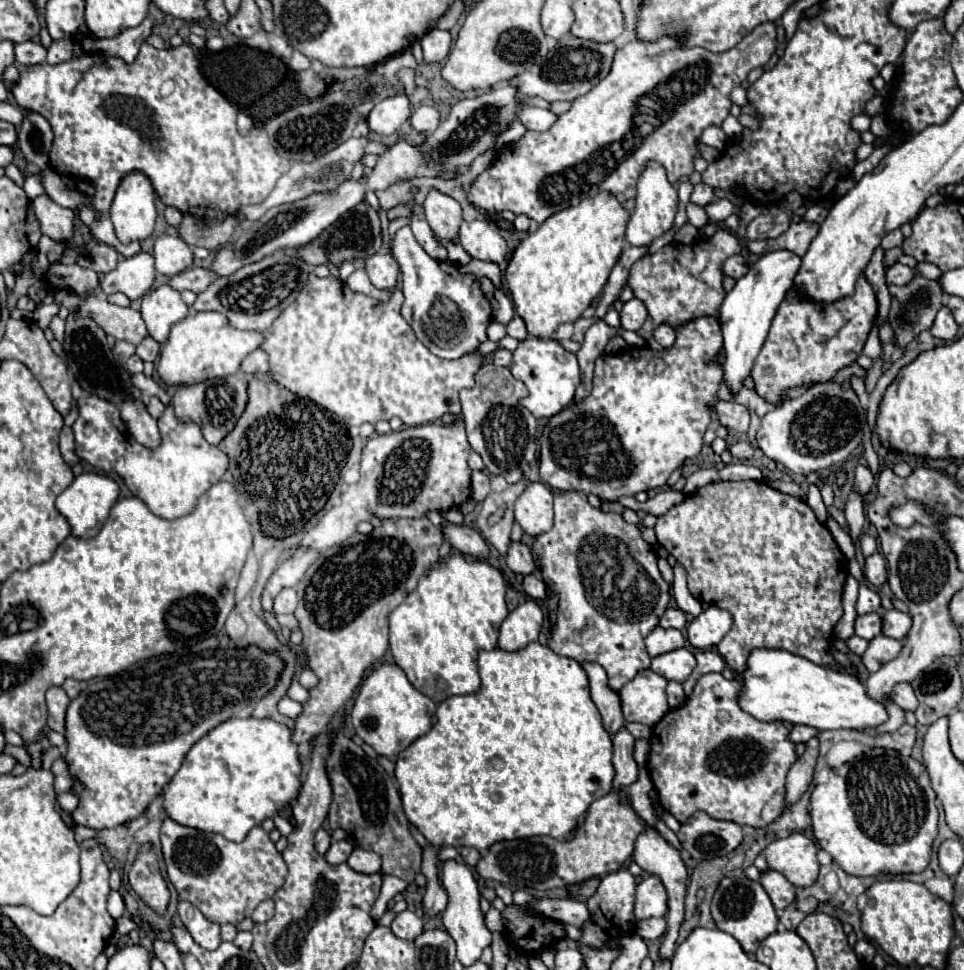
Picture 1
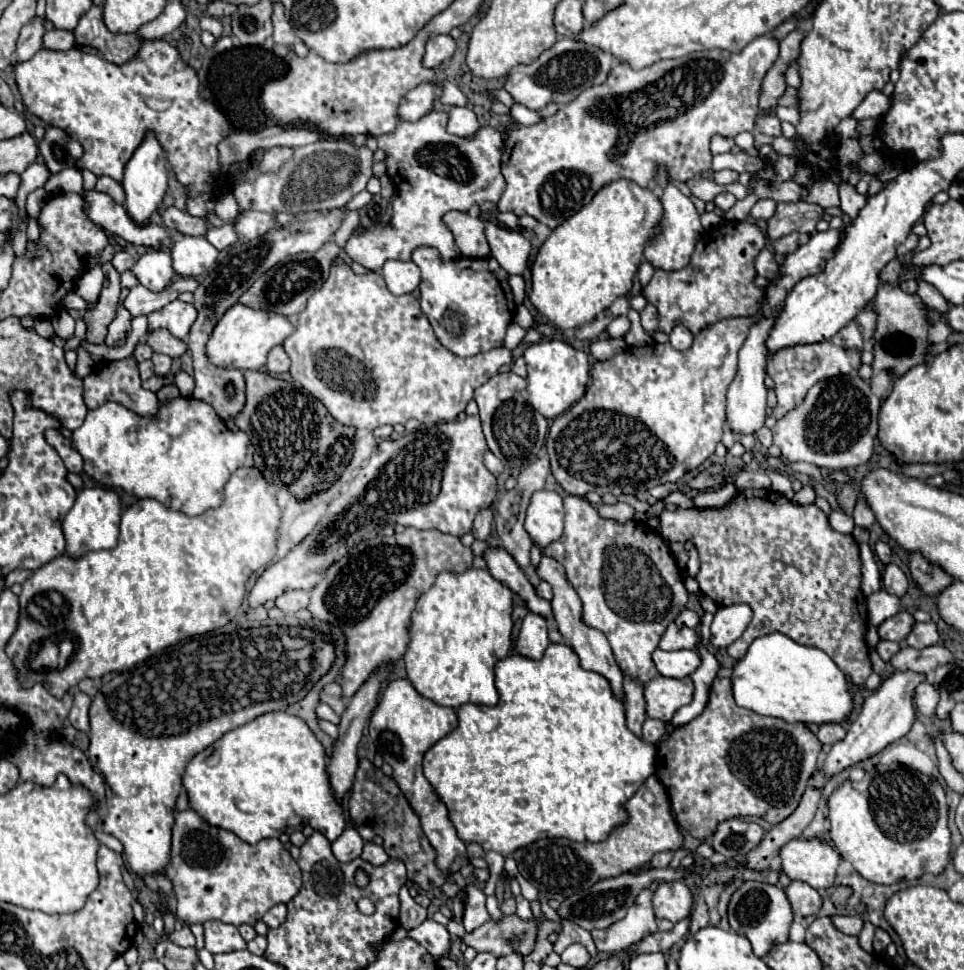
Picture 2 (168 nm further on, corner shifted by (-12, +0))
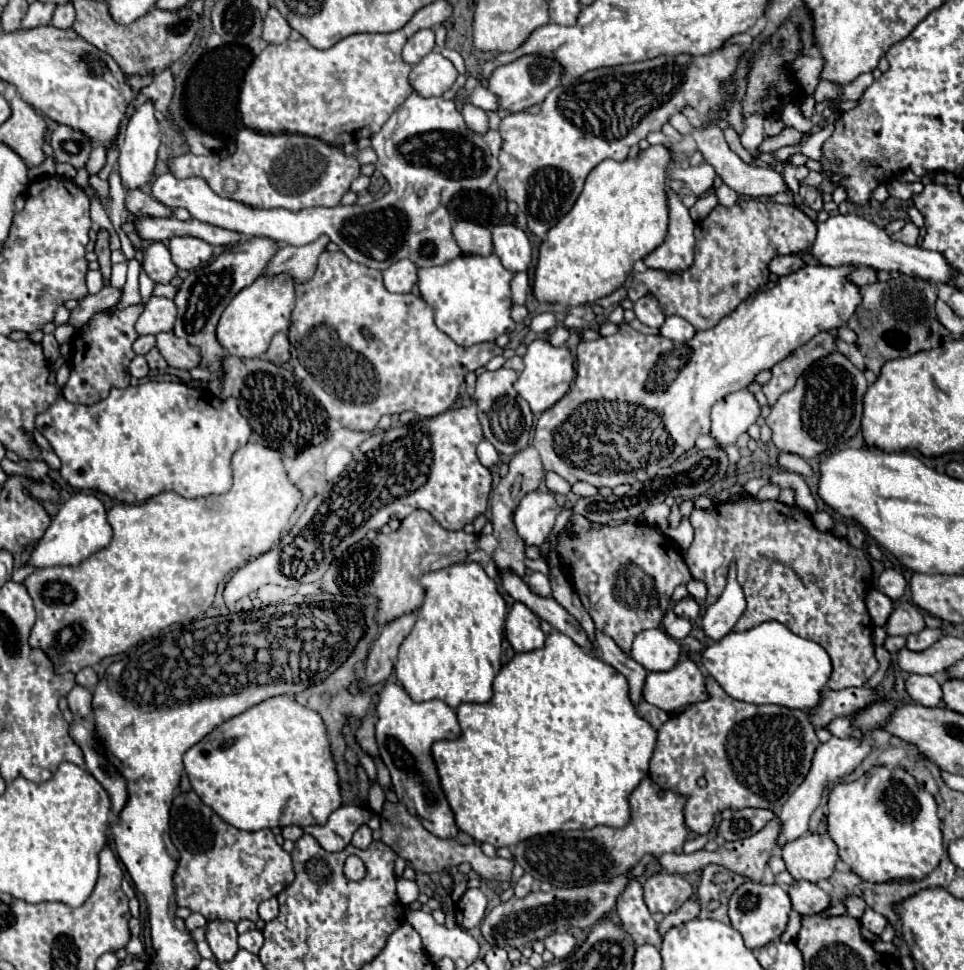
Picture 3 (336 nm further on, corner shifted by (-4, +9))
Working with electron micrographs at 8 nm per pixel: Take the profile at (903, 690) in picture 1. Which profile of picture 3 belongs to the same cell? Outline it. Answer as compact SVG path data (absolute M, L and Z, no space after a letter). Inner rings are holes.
M910 674L906 680L906 692L916 704L922 706L936 706L942 698L942 688L934 676Z

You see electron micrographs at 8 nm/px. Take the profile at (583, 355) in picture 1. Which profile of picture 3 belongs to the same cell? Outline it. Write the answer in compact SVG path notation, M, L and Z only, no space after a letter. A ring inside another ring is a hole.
M738 200L732 208L716 206L708 218L708 222L696 226L692 266L684 272L648 268L644 274L634 274L628 288L632 302L642 296L654 296L666 316L676 314L688 320L696 330L714 328L722 316L734 312L740 302L768 282L766 266L774 256L808 250L816 236L814 222L790 204Z

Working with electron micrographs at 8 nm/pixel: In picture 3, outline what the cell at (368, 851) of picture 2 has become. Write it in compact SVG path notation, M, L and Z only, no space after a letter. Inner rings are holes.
M364 824L364 826L360 826L360 828L354 832L352 844L354 844L356 848L368 848L370 842L372 842L372 830Z

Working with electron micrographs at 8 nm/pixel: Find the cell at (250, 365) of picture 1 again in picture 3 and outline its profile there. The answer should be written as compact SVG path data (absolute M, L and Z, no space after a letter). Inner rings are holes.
M278 332L278 334L270 340L266 358L268 358L270 362L274 362L274 364L284 364L284 362L290 360L290 342L288 342L286 332Z

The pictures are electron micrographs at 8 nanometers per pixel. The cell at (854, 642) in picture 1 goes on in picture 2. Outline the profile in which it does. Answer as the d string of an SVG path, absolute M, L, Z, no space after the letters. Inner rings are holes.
M880 641L878 647L876 647L876 651L880 653L880 657L882 657L886 663L888 663L888 661L892 659L892 655L896 655L900 649L902 649L902 645L900 645L900 643L892 643L892 641Z

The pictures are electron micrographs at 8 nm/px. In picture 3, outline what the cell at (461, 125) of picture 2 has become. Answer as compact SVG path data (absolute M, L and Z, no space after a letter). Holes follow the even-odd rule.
M464 104L464 108L460 112L462 112L468 128L472 128L474 132L482 134L488 130L488 118L486 118L486 112L482 108L472 108L472 104Z

